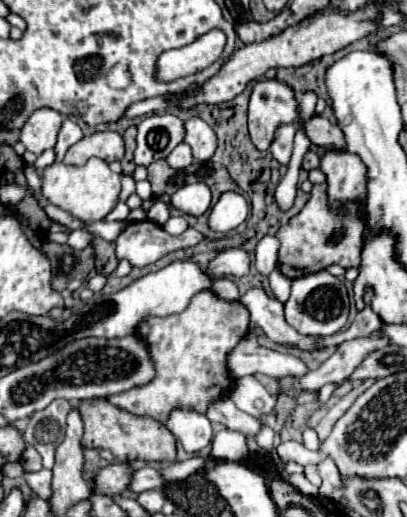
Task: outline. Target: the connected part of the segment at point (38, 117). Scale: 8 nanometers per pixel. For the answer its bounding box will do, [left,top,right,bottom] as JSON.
[20,110,62,154]

